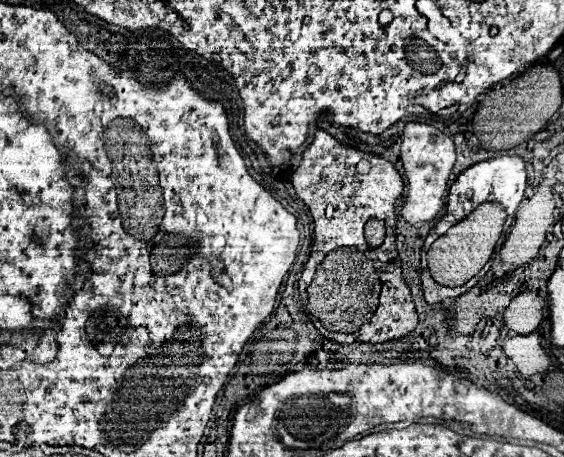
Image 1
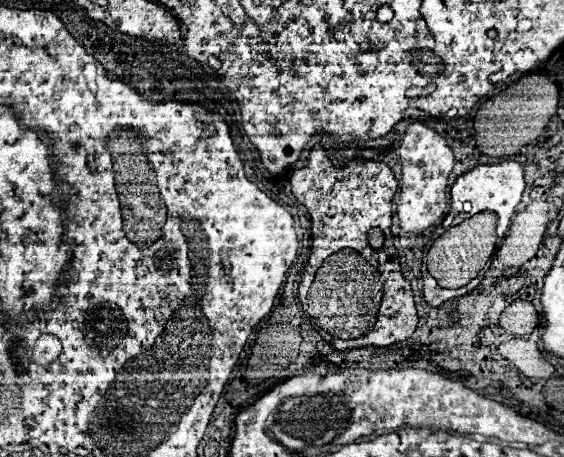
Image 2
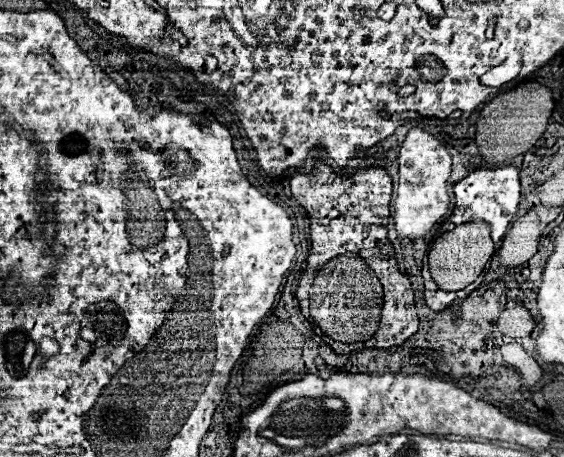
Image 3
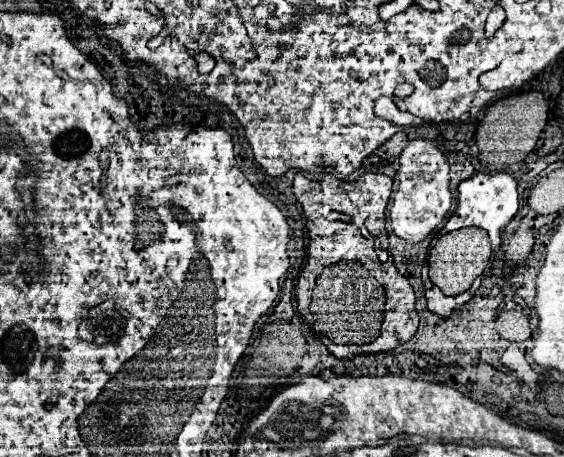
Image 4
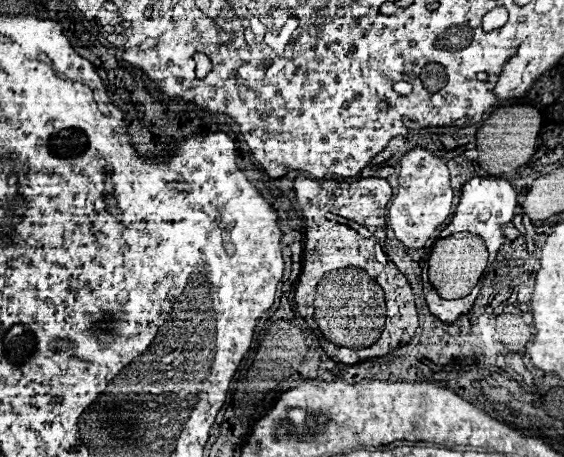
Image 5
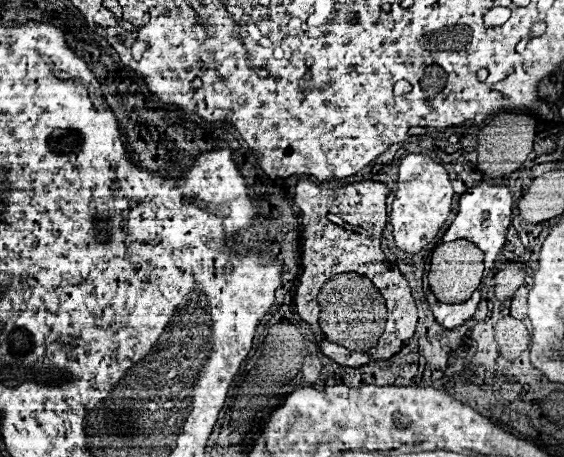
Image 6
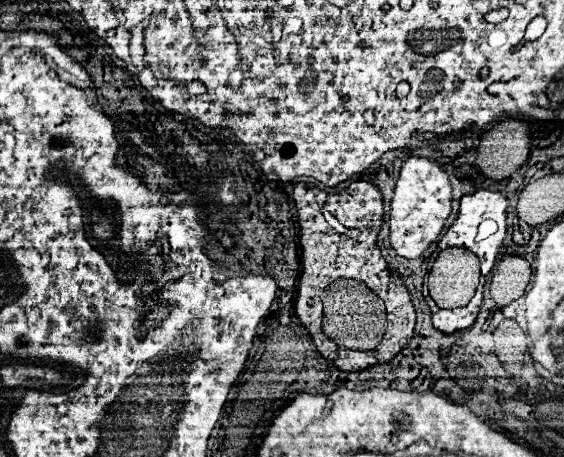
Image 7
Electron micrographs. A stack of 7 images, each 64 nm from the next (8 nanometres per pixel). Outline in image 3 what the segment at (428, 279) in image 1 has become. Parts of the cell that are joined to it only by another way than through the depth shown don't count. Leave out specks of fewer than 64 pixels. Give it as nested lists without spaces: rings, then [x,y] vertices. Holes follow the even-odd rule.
[[[428,280],[428,282],[426,282],[426,290],[424,290],[424,298],[426,298],[426,304],[428,304],[432,310],[434,310],[434,304],[446,304],[446,308],[448,308],[456,298],[460,298],[460,300],[468,298],[470,292],[474,292],[478,286],[480,286],[480,280],[472,282],[472,284],[470,284],[466,290],[462,290],[462,292],[444,292],[444,290],[440,290],[432,280]]]

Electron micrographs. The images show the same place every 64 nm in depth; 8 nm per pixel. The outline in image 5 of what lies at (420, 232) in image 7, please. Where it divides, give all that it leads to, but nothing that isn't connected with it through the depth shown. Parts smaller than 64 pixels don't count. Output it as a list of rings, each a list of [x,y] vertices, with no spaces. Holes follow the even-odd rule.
[[[414,148],[406,152],[400,160],[400,174],[398,174],[398,192],[392,198],[392,206],[388,210],[388,222],[396,234],[396,238],[412,250],[418,250],[430,240],[450,216],[452,210],[454,190],[450,188],[450,174],[446,164],[436,158],[432,152]]]

